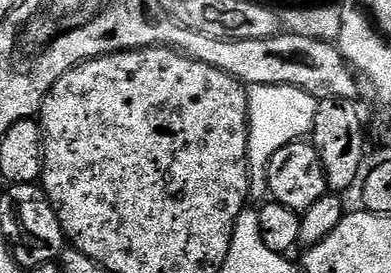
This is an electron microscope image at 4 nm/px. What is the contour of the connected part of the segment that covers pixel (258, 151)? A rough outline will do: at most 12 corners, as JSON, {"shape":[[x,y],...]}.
{"shape":[[249,89],[249,194],[268,194],[271,155],[313,131],[317,98]]}

